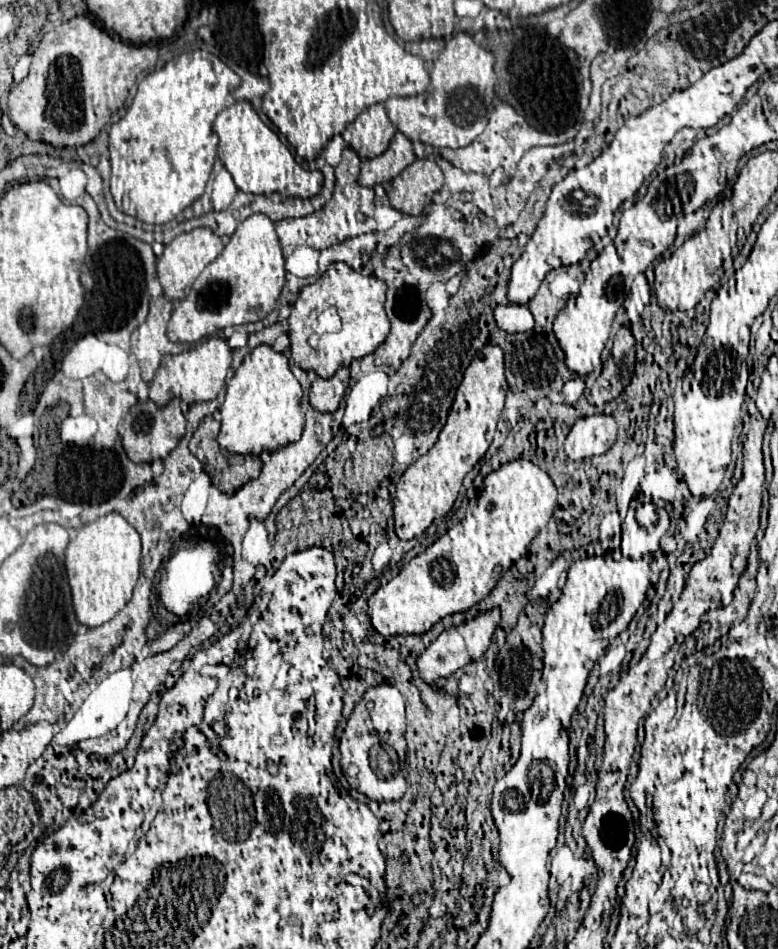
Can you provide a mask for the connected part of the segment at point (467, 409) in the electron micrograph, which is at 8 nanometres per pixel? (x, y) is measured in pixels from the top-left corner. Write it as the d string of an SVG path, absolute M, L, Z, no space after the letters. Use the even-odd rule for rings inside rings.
M484 345L464 371L464 379L456 389L454 403L438 441L426 455L412 463L396 483L396 497L392 503L396 535L400 539L422 535L434 519L444 517L452 509L464 475L480 461L492 443L500 411L504 409L506 389L502 349L498 345Z

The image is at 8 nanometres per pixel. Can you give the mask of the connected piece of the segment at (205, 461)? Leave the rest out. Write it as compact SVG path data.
M208 415L200 427L196 429L196 433L192 435L192 441L190 441L190 451L196 455L196 459L200 459L200 463L204 465L204 471L212 477L212 481L218 483L218 489L224 491L224 493L234 493L238 491L244 483L248 483L250 479L256 479L260 475L260 469L262 469L262 461L258 455L236 455L236 453L228 453L224 449L220 449L218 441L218 421Z

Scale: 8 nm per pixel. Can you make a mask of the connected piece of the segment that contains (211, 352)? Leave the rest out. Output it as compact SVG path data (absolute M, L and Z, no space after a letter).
M210 337L198 347L182 351L180 355L164 355L162 365L150 381L150 399L164 407L172 397L180 397L188 405L216 399L218 391L226 383L226 373L232 363L232 351L222 337Z

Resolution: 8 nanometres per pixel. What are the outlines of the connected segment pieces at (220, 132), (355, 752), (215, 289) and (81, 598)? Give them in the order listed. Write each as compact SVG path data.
M238 101L226 107L214 123L214 131L220 137L218 153L224 167L234 177L234 183L244 193L284 193L294 197L314 197L322 189L322 173L306 171L298 165L290 149L278 139L278 135L262 123L250 101Z
M378 685L364 693L362 701L354 707L348 725L340 739L342 753L342 773L352 789L364 793L374 801L398 801L406 791L406 781L402 777L396 747L404 745L406 717L404 717L404 697L392 685Z
M254 213L236 227L224 251L200 273L190 293L176 303L168 337L194 343L218 329L260 321L276 307L284 283L286 269L274 223L268 215Z
M108 513L84 525L68 543L65 567L78 621L86 627L98 627L110 621L132 597L140 571L140 535L120 513Z

